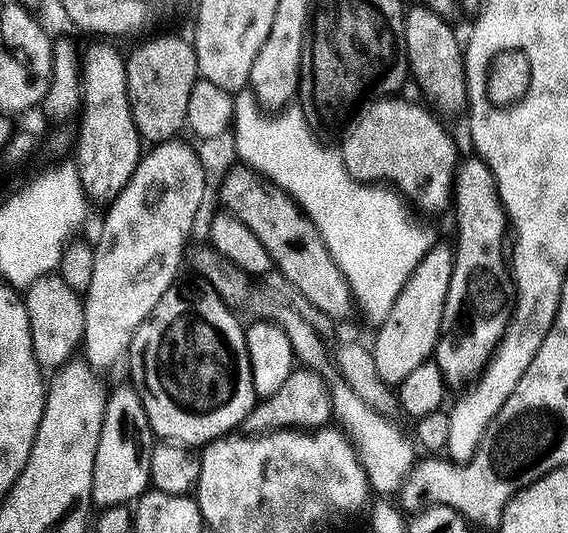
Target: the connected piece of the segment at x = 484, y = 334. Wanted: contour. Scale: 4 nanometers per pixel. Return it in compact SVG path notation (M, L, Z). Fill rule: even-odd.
M478 155L470 156L458 162L453 180L453 209L455 205L459 242L453 245L455 266L445 299L439 341L433 354L441 375L451 387L462 386L490 361L506 332L509 302L513 297L513 282L505 260L505 241L503 245L503 236L509 233L507 213L495 190L493 171L489 171Z

